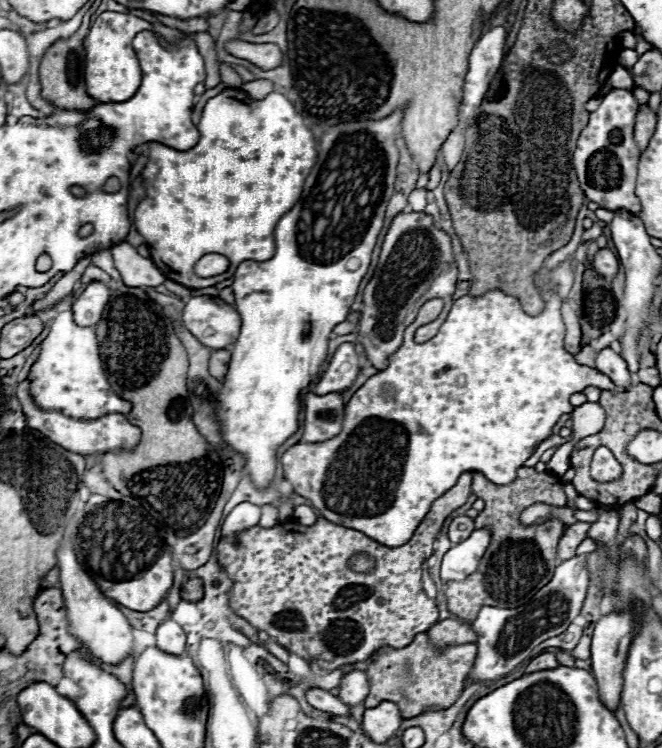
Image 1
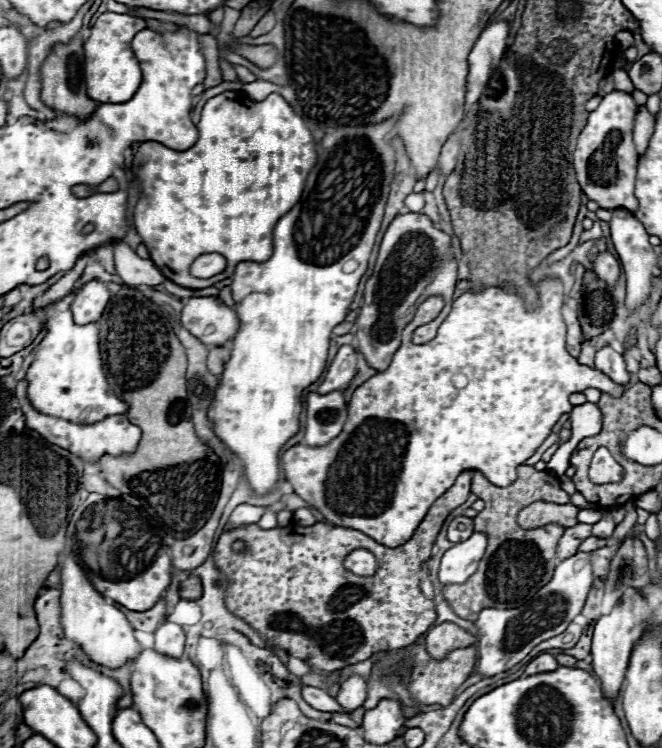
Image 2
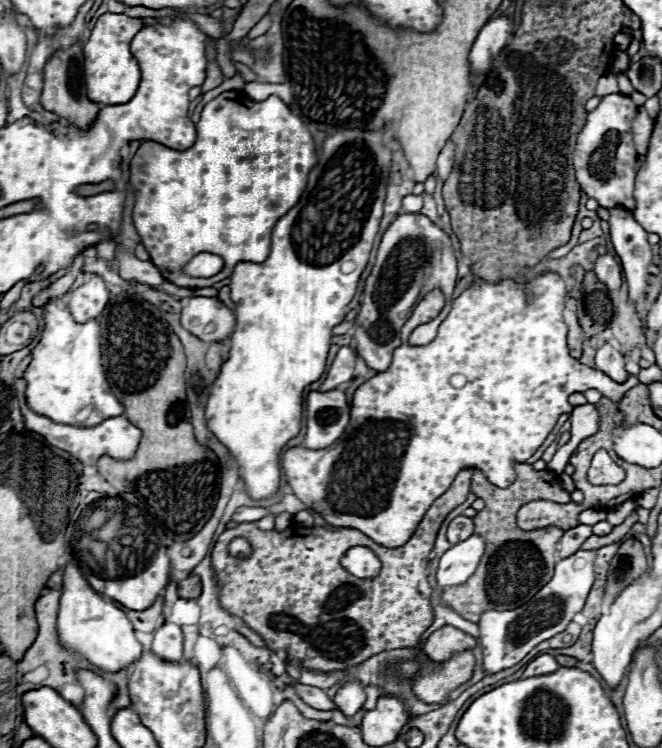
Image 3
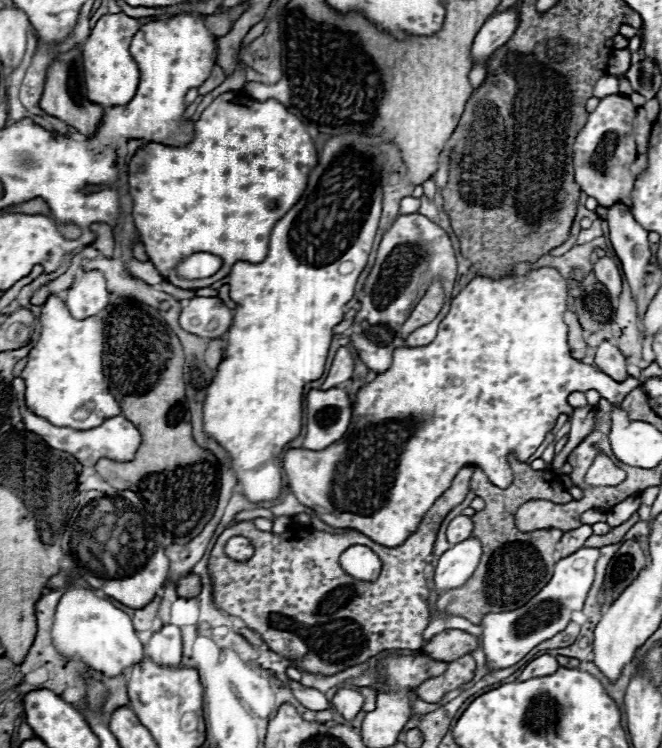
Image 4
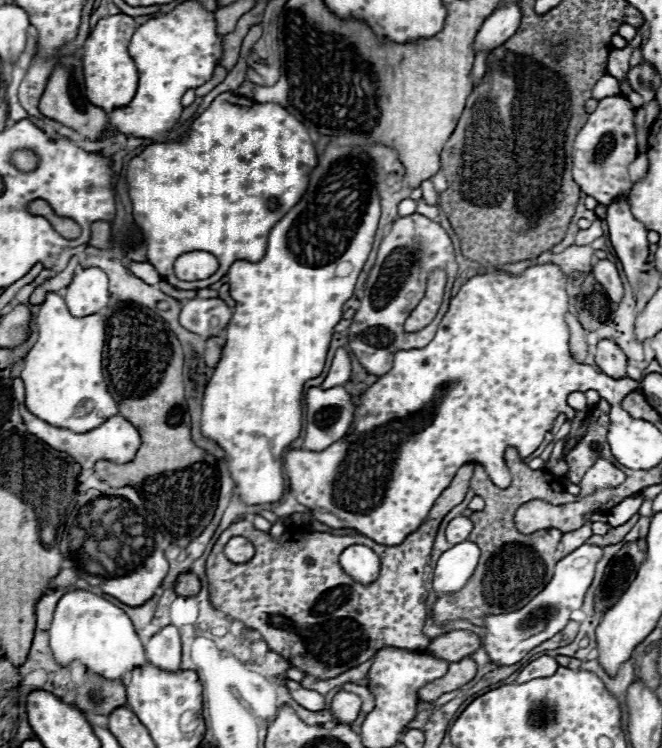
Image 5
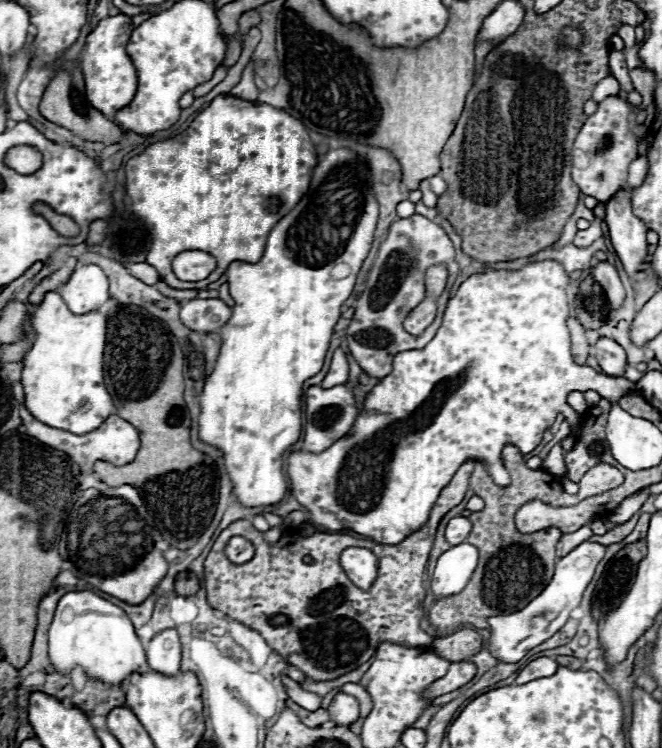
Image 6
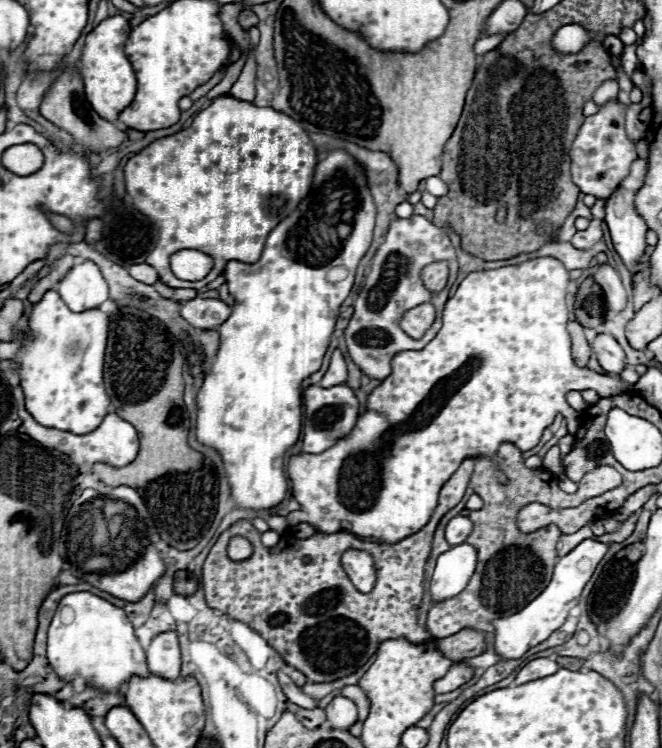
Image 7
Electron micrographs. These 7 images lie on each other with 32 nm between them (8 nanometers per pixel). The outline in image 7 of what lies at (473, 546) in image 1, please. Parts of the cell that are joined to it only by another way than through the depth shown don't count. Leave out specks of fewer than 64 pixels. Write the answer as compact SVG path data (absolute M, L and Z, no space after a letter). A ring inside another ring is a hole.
M466 542L456 544L444 554L440 554L430 582L432 602L448 600L460 594L466 588L468 580L472 578L474 568L476 568L476 550Z

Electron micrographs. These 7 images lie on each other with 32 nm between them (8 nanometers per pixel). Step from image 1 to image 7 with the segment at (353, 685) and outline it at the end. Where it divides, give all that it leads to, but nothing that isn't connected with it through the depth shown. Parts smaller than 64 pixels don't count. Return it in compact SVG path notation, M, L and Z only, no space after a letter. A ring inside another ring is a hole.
M344 696L334 698L328 706L326 706L326 724L332 730L348 730L358 718L356 712L356 704Z

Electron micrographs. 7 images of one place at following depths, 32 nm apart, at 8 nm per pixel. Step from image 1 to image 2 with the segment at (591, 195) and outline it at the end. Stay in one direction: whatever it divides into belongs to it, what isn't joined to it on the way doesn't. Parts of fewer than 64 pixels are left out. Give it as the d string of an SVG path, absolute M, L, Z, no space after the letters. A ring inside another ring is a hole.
M620 90L606 94L600 106L590 112L588 124L578 136L578 146L574 150L574 170L582 192L590 200L596 200L600 208L626 208L630 212L638 210L638 200L634 198L638 152L632 142L632 124L636 112L638 106L630 94Z

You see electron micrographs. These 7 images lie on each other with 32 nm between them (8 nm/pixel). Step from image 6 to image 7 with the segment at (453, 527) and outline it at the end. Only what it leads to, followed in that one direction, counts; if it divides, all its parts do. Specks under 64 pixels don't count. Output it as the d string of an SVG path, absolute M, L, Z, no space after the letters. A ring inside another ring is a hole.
M454 516L448 526L446 526L446 540L454 546L454 544L462 544L466 542L466 538L472 532L472 522L468 516Z

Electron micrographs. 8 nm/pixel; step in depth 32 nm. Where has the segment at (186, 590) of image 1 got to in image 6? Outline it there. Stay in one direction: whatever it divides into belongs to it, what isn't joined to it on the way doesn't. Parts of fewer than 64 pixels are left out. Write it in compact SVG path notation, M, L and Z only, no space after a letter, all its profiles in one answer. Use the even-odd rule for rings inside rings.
M186 570L186 572L180 572L176 576L176 582L174 582L176 594L180 594L180 596L192 596L192 594L198 592L198 588L200 588L200 582L198 582L194 572Z

